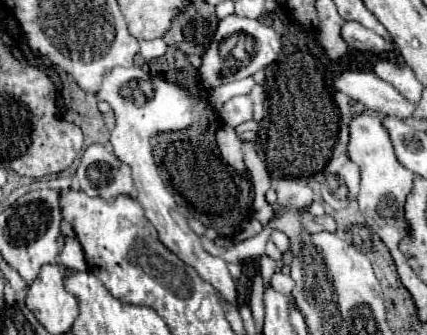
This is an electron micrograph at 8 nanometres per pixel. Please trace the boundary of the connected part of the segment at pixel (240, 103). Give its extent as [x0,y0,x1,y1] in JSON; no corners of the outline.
[219,95,253,127]

